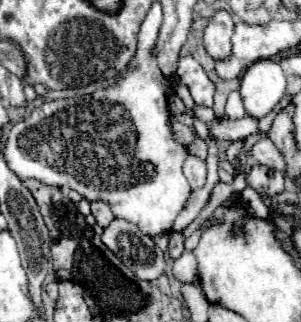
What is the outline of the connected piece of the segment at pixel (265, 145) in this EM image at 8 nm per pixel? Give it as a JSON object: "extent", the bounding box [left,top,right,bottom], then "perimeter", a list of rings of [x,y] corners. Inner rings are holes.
{"extent":[252,137,284,173],"perimeter":[[[262,137],[254,147],[252,147],[252,157],[260,163],[266,165],[270,169],[282,171],[284,173],[284,157],[280,155],[280,151],[274,147],[274,143],[268,137]]]}

